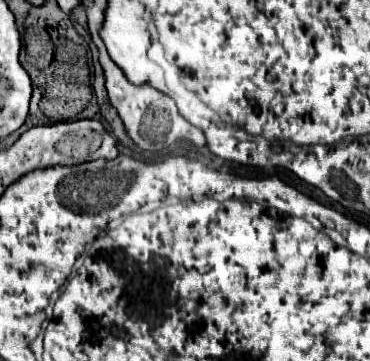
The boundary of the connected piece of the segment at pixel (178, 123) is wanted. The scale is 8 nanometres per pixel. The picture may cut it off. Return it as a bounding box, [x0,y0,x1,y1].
[96,41,206,153]

